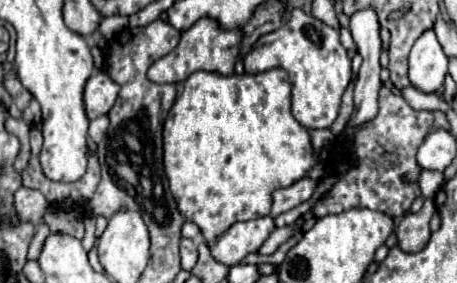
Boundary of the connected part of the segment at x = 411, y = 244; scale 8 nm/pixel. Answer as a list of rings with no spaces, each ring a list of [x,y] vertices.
[[[426,198],[424,200],[424,206],[422,206],[422,210],[420,212],[416,212],[416,214],[406,214],[404,218],[402,218],[402,222],[398,224],[398,228],[396,228],[396,236],[398,236],[398,246],[400,246],[400,250],[404,250],[404,252],[420,252],[424,246],[426,246],[426,242],[428,242],[428,238],[430,238],[430,216],[434,214],[434,200],[432,198]]]

